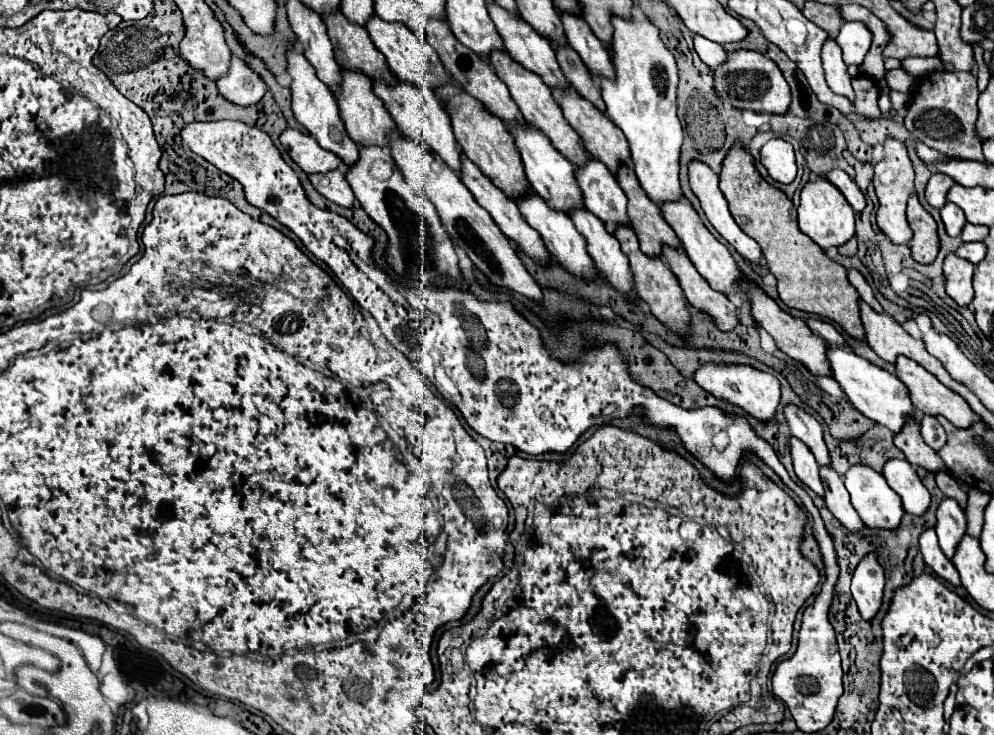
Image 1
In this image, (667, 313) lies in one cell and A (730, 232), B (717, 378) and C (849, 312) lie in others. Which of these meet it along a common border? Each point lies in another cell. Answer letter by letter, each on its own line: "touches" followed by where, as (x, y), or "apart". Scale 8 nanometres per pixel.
A: apart
B: apart
C: apart

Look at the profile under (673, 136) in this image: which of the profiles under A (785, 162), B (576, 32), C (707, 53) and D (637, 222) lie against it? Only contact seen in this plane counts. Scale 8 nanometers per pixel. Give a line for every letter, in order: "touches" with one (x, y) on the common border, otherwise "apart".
A: apart
B: touches (612, 66)
C: apart
D: touches (642, 187)

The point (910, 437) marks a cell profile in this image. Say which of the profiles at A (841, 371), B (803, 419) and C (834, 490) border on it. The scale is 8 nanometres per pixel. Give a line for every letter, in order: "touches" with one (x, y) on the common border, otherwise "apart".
A: touches (901, 428)
B: apart
C: apart

